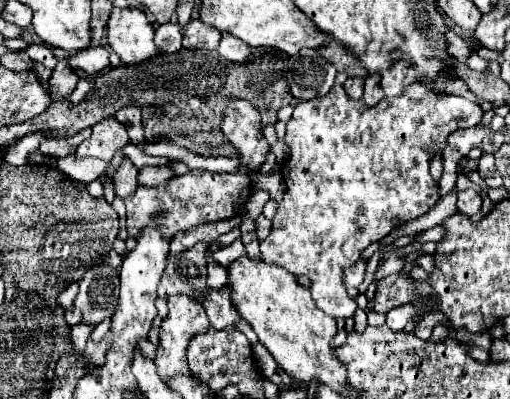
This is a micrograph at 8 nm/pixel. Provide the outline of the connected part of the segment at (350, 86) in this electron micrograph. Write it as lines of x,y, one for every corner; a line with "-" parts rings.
360,76
348,78
348,80
344,82
344,90
346,90
346,94
348,94
352,100
360,100
360,98
362,98
362,92
364,92
364,78
360,78

